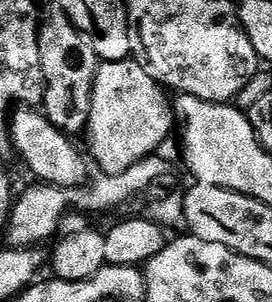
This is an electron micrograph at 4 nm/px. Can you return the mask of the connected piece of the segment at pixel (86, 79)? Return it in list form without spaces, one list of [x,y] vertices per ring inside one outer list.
[[[73,23],[39,24],[40,56],[42,57],[42,73],[44,74],[44,102],[42,110],[44,116],[69,137],[83,132],[90,117],[90,101],[92,100],[92,86],[96,76],[98,60],[94,53],[94,45]]]

